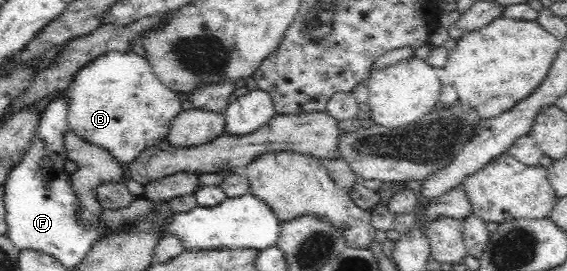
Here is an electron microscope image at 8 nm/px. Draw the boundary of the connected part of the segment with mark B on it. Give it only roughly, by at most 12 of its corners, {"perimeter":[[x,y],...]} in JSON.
{"perimeter":[[135,52],[67,87],[67,122],[129,165],[166,140],[181,100]]}

